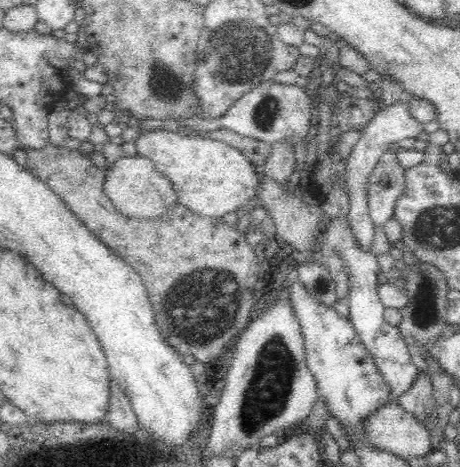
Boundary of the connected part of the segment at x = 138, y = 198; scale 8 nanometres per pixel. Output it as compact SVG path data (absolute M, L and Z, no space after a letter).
M121 157L117 159L111 169L107 171L105 179L105 195L111 197L113 205L125 215L125 217L143 217L149 219L151 215L165 213L165 207L171 203L177 203L167 177L157 173L155 165L147 157Z

